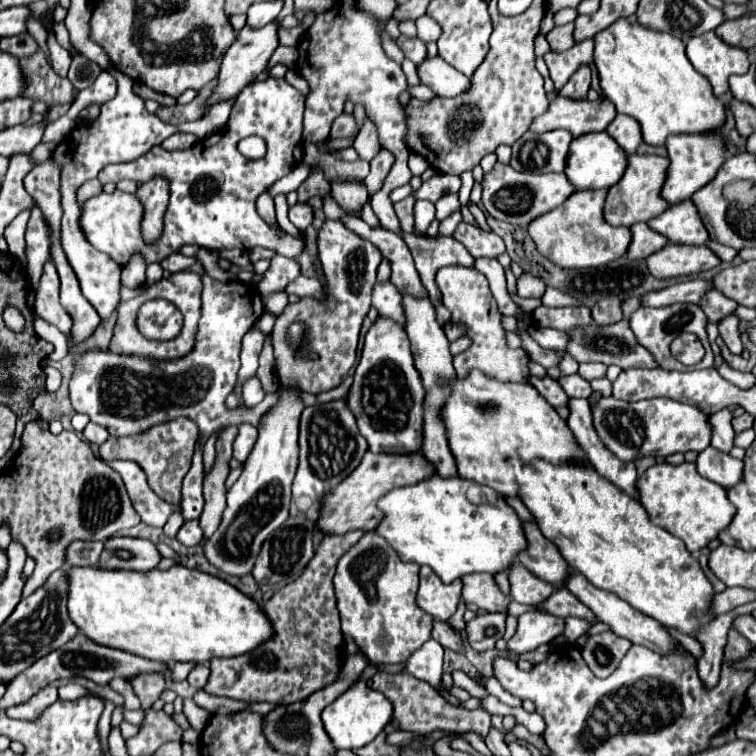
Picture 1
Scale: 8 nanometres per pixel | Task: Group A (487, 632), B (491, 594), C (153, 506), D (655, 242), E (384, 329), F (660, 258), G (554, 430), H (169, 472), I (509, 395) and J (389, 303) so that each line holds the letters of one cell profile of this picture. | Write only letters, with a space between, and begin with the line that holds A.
A
B
C
D
E
F
G I
H
J

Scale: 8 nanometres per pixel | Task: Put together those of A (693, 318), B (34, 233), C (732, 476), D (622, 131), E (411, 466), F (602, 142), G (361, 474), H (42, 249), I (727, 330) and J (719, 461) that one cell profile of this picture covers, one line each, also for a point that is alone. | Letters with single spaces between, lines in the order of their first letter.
A
B H
C J
D
E G
F
I

